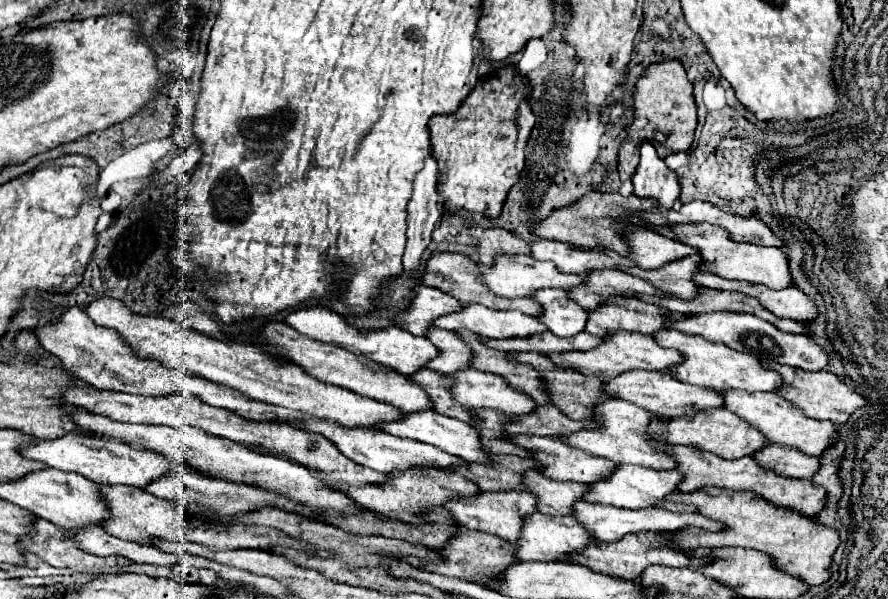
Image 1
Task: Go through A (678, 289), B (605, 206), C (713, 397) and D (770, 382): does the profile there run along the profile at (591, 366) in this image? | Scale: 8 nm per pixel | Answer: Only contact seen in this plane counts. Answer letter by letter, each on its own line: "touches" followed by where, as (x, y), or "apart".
A: apart
B: apart
C: touches (635, 370)
D: touches (669, 347)

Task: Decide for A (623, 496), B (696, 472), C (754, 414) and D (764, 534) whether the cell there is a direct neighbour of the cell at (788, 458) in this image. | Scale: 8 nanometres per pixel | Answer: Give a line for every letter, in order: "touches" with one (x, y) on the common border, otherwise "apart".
A: apart
B: touches (774, 471)
C: touches (794, 448)
D: apart

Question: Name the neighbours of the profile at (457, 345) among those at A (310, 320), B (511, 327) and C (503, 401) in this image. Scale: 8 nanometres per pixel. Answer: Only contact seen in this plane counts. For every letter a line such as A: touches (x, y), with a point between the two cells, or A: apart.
A: touches (435, 347)
B: touches (443, 328)
C: touches (458, 370)

